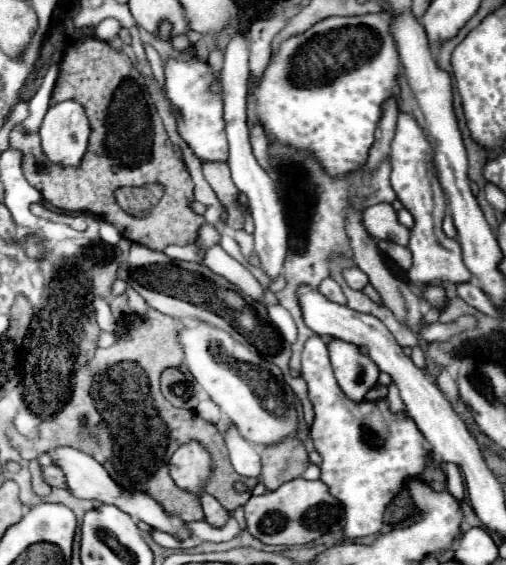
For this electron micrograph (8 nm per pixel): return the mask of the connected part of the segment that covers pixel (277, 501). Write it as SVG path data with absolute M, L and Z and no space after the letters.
M295 478L285 482L273 492L263 496L251 496L245 504L247 532L271 546L297 546L319 540L327 532L339 534L345 526L345 512L337 498L329 494L329 488L321 480L309 482L305 478Z

